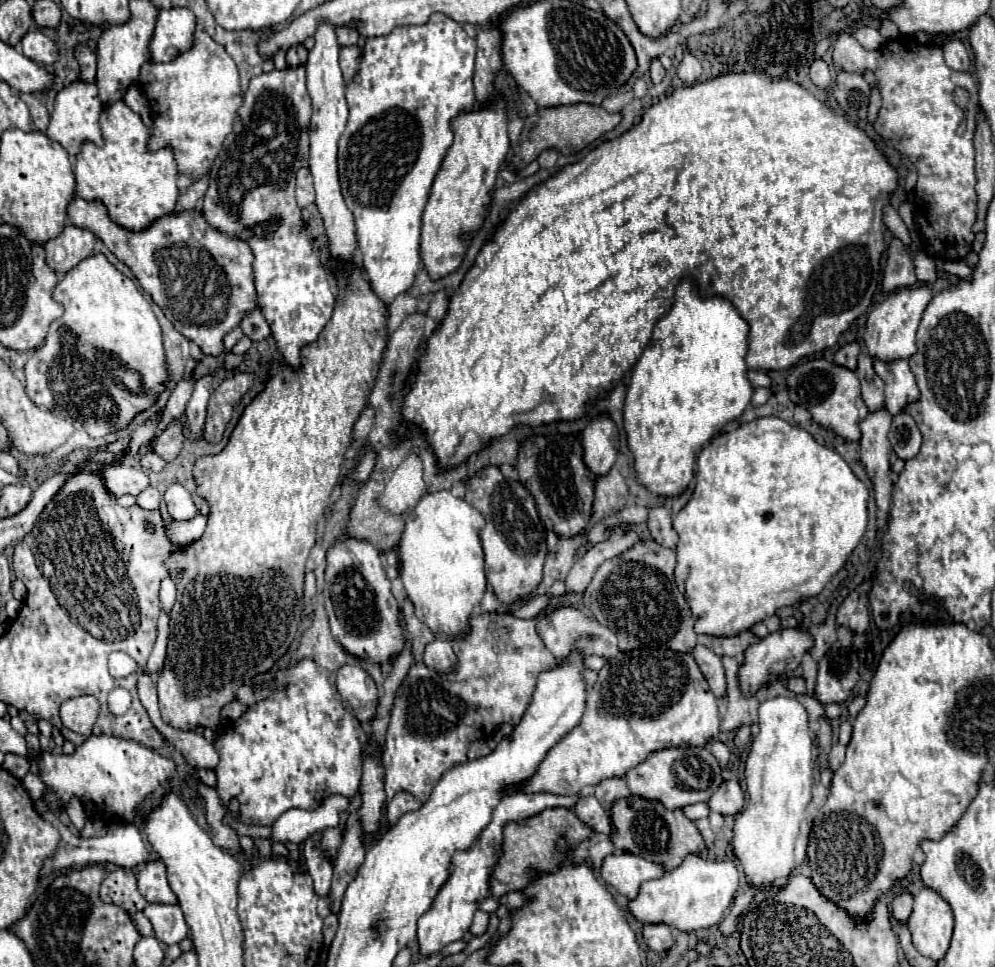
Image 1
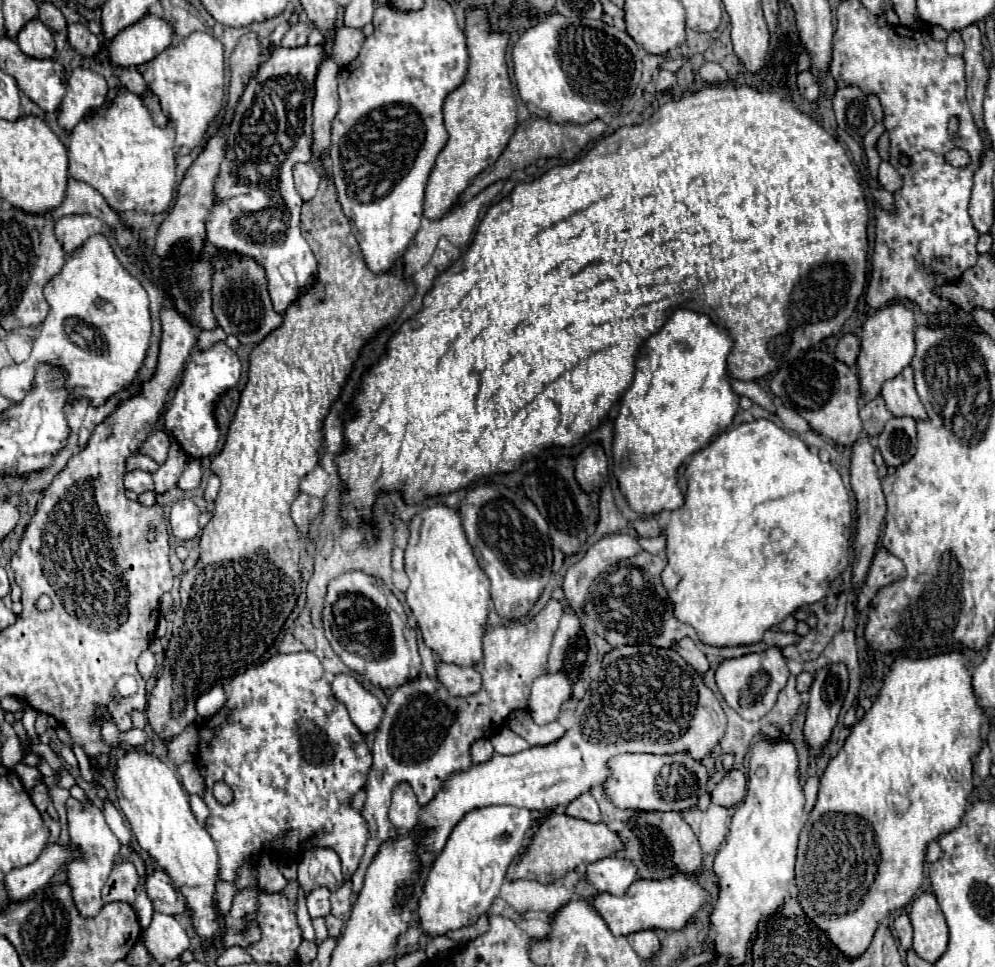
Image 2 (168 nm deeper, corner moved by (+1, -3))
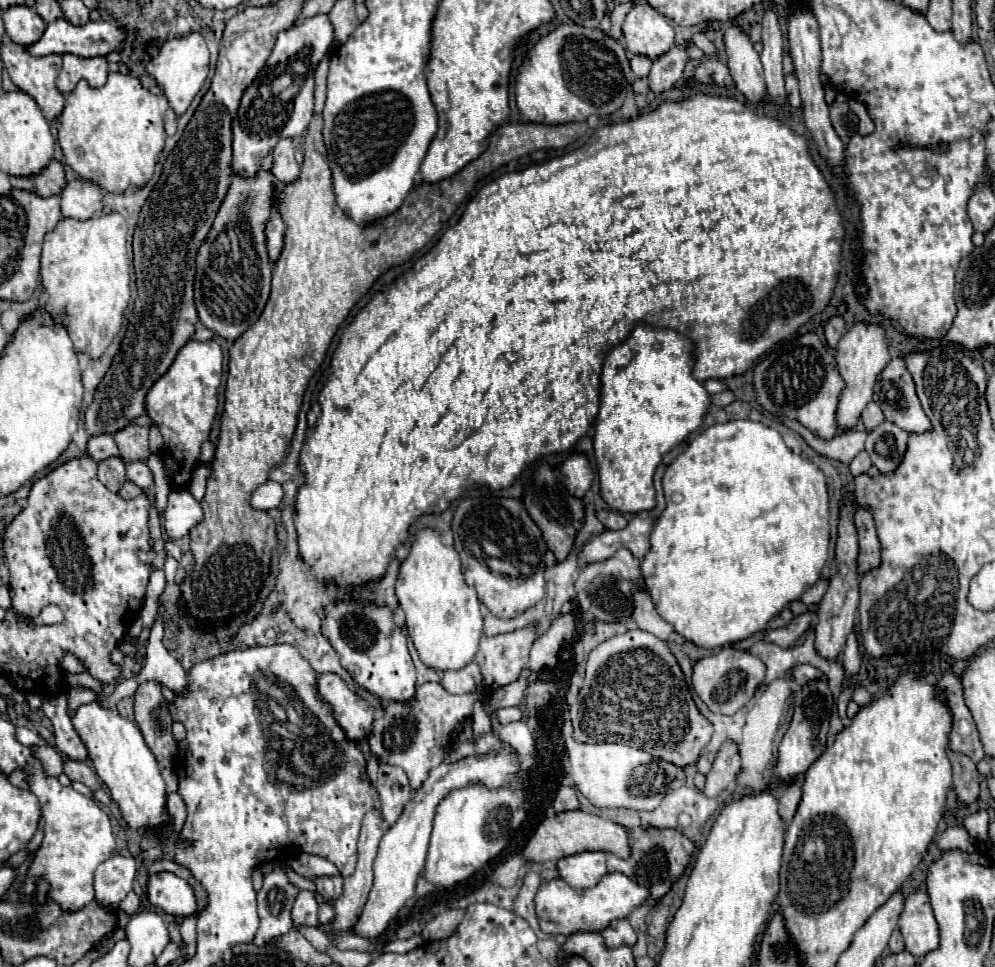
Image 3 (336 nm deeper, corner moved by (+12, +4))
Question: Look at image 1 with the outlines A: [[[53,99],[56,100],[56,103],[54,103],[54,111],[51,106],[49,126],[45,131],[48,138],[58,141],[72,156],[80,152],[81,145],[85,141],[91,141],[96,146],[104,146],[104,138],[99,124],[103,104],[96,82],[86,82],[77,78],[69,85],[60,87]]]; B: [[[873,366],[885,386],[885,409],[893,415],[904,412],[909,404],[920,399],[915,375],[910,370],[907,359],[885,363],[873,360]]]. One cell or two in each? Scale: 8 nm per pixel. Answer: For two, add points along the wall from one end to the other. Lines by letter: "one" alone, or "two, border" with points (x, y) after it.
A: one
B: one

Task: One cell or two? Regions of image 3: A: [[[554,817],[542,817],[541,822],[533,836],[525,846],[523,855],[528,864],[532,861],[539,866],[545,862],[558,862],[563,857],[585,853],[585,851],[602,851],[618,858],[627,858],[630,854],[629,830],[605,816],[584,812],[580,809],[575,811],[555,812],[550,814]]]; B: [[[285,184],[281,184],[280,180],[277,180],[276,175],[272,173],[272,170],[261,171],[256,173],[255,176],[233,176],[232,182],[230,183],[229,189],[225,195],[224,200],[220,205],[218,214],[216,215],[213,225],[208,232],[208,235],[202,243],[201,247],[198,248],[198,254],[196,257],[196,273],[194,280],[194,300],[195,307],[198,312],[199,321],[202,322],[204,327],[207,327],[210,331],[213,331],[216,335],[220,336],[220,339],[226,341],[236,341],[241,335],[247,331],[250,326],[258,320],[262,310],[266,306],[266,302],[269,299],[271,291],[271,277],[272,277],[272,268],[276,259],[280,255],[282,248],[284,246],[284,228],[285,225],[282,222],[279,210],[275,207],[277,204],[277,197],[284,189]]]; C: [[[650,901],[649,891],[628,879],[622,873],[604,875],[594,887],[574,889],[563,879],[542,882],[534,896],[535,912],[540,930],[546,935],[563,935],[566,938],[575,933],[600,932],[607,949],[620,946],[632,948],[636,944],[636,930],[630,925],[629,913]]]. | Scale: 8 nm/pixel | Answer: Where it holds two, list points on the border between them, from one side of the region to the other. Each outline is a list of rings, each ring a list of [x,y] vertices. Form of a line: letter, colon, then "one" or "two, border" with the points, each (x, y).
A: one
B: two, border (274, 205), (271, 216), (264, 226), (268, 258), (273, 263)
C: two, border (626, 918), (615, 918), (598, 931)

